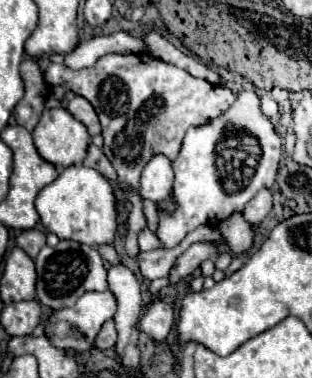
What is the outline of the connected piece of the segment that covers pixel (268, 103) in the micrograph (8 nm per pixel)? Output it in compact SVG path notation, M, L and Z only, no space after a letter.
M261 98L261 112L269 120L275 120L277 118L277 102L273 98Z

